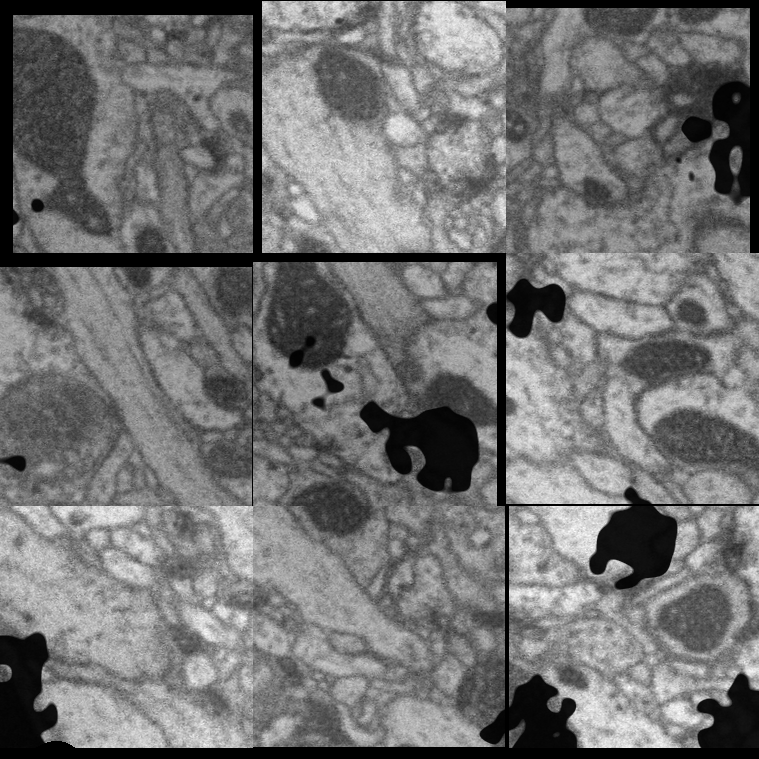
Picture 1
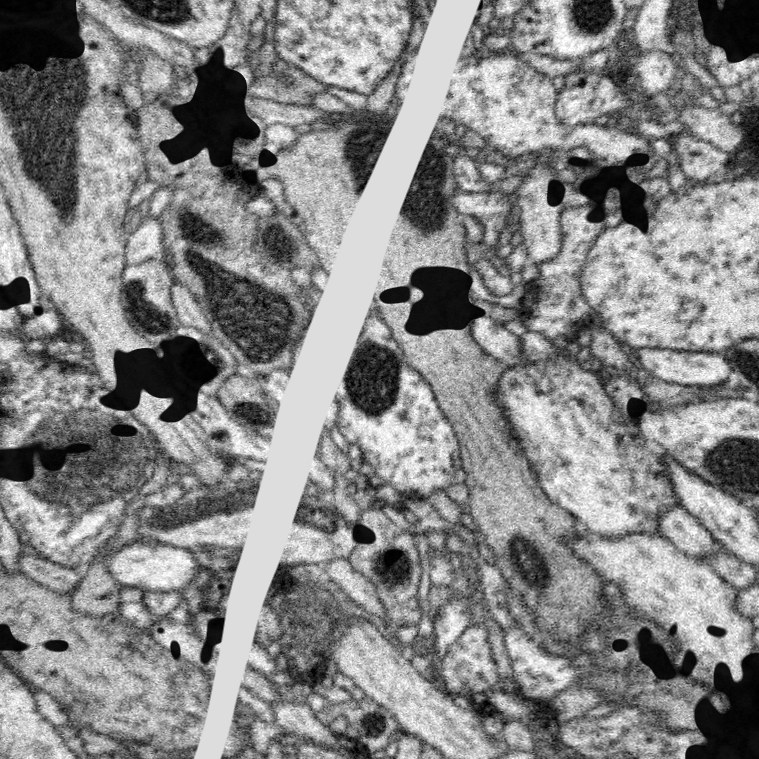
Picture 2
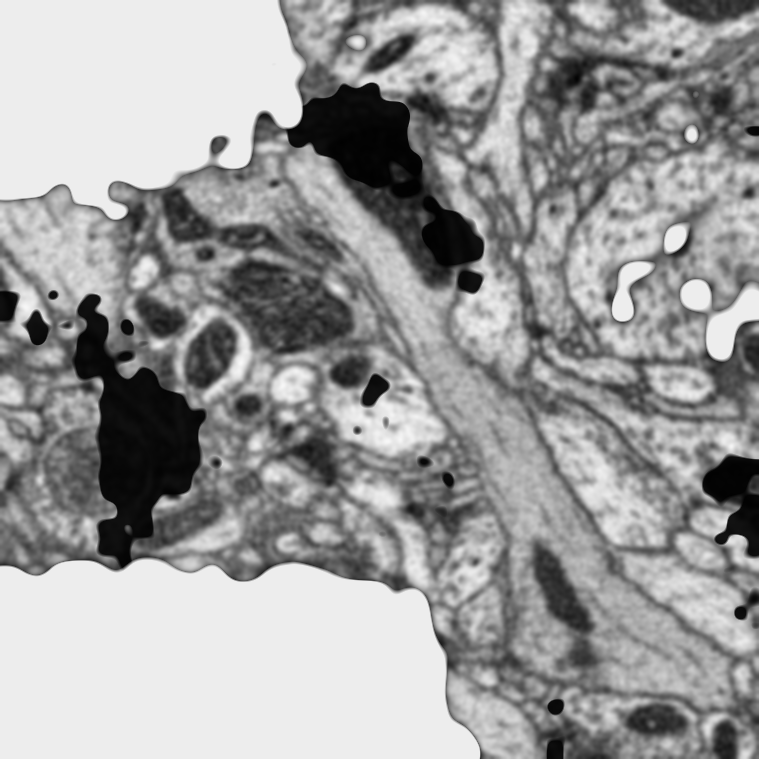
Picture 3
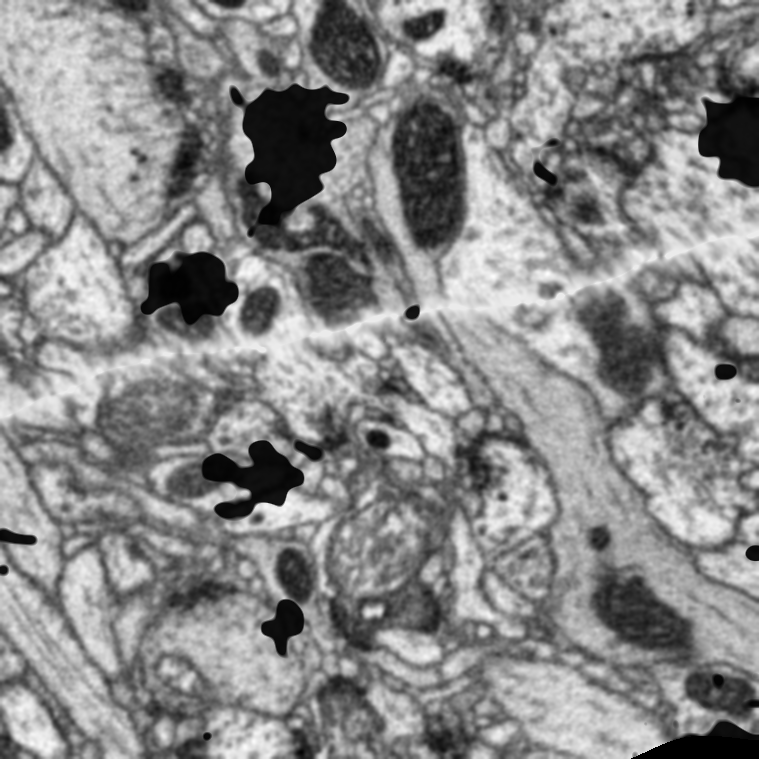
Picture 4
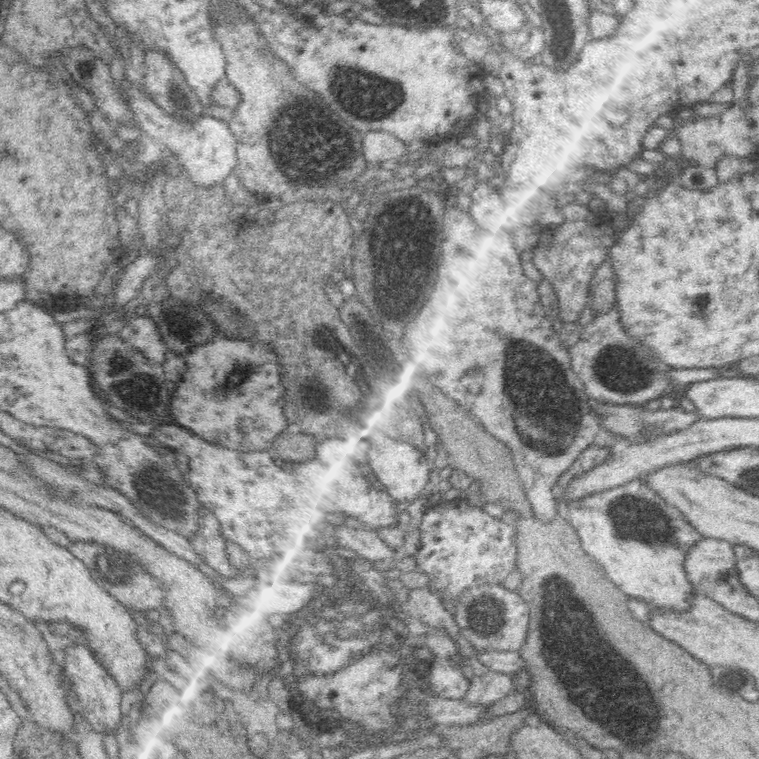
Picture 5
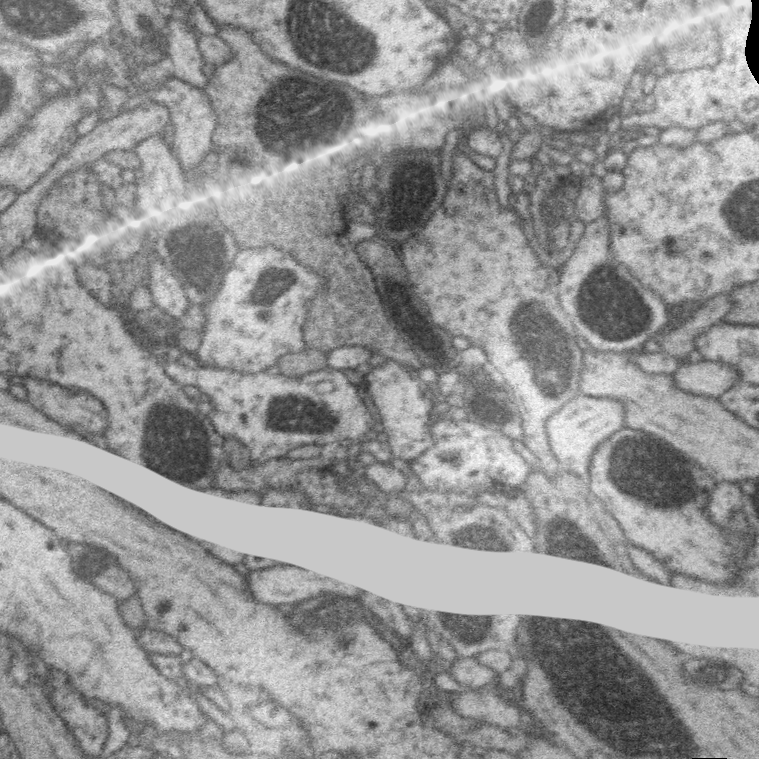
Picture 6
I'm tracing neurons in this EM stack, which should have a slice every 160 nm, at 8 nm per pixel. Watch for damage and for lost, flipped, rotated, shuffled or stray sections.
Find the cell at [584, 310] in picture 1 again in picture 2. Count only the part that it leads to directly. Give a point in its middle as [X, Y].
[690, 369]

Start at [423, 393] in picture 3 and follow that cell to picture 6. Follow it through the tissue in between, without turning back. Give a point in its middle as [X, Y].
[405, 401]

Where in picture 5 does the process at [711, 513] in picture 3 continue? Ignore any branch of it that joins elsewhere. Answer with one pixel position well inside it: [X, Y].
[756, 573]

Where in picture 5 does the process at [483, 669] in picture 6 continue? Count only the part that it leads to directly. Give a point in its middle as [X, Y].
[488, 688]

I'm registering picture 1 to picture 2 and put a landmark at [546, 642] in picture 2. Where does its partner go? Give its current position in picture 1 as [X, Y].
[500, 563]

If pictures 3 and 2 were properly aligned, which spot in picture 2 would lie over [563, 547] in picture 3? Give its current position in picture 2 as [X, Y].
[558, 563]

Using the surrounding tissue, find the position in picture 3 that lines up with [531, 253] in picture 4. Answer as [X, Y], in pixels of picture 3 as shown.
[510, 306]

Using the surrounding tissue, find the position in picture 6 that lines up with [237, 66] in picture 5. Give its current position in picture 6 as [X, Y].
[209, 20]

